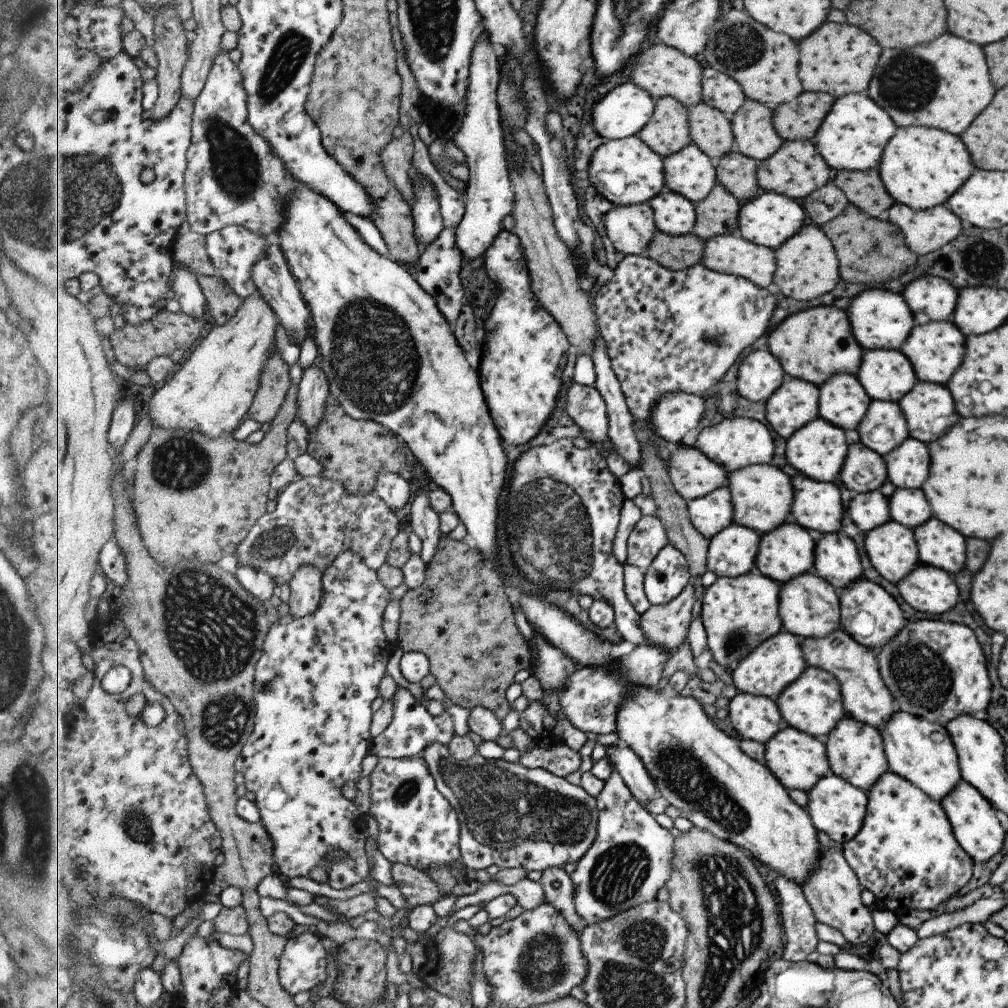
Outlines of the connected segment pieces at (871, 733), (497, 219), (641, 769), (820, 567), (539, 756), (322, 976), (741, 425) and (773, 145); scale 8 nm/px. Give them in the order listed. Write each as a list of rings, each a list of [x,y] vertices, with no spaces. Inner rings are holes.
[[[845,716],[838,720],[837,726],[827,733],[826,756],[829,758],[830,770],[835,776],[842,777],[858,789],[868,794],[879,776],[888,770],[887,759],[882,747],[882,738],[878,729],[863,724],[854,717]]]
[[[485,28],[475,43],[470,58],[470,82],[468,83],[467,104],[464,117],[456,136],[456,145],[463,149],[469,166],[469,182],[465,189],[466,213],[456,228],[456,241],[463,258],[474,261],[482,257],[493,244],[494,238],[503,230],[501,222],[515,207],[514,192],[508,166],[508,148],[498,88],[502,77],[499,48],[490,39]]]
[[[620,740],[606,747],[606,750],[607,758],[613,766],[618,768],[635,798],[644,807],[656,798],[655,792],[657,792],[658,784],[643,764],[641,757],[633,749]]]
[[[839,531],[821,533],[815,547],[813,572],[831,583],[836,591],[863,578],[853,540]]]
[[[557,744],[551,748],[534,746],[523,753],[518,762],[530,769],[545,769],[565,777],[581,768],[581,754],[567,744]]]
[[[303,933],[289,939],[282,954],[280,980],[291,996],[311,992],[327,982],[327,968],[331,956],[321,938]]]
[[[726,417],[723,422],[702,429],[693,446],[723,465],[730,474],[749,465],[771,464],[776,444],[771,429],[765,423],[747,417]]]
[[[747,98],[734,114],[735,146],[760,162],[770,159],[785,141],[774,125],[774,112],[766,104]]]

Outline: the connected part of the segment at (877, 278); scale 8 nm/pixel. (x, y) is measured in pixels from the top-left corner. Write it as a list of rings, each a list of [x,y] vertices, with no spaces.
[[[847,204],[835,218],[819,227],[833,242],[839,255],[838,273],[845,282],[885,282],[915,264],[917,255],[903,244],[903,233],[894,224],[870,217],[855,205]]]

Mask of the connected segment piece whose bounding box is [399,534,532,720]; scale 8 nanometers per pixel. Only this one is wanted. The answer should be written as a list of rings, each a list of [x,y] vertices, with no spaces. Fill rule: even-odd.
[[[443,534],[437,554],[428,564],[425,584],[421,588],[408,590],[401,600],[399,647],[404,653],[421,651],[430,657],[431,674],[437,678],[437,683],[451,703],[472,709],[481,705],[505,720],[511,712],[506,692],[515,683],[517,672],[532,666],[530,644],[517,628],[515,612],[509,596],[505,594],[501,575],[486,563],[477,548],[471,548],[462,541],[450,540],[446,536]]]

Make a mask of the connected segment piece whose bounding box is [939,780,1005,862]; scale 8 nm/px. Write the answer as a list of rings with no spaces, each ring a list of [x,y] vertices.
[[[959,780],[957,786],[948,795],[943,796],[939,804],[950,822],[955,840],[973,862],[985,862],[995,854],[1001,855],[1005,832],[991,809],[990,802],[971,784]]]

